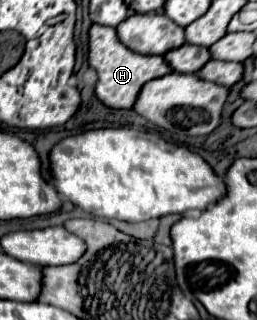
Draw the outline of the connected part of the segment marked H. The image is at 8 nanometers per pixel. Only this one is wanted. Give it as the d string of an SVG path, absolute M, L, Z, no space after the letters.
M93 24L89 30L89 64L99 72L95 92L99 100L111 108L133 108L143 84L173 72L173 68L165 62L163 56L143 56L131 52L113 32L113 28L101 28L99 24Z

